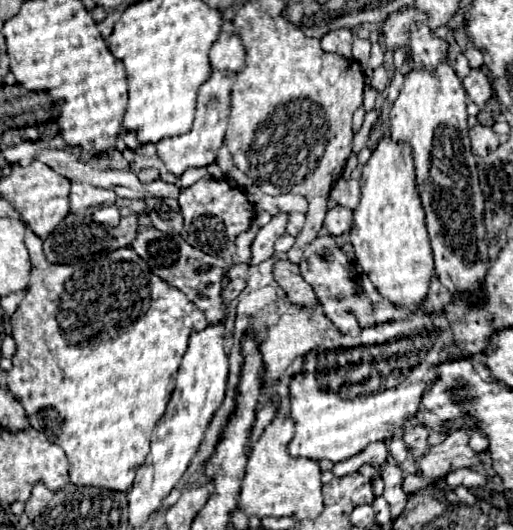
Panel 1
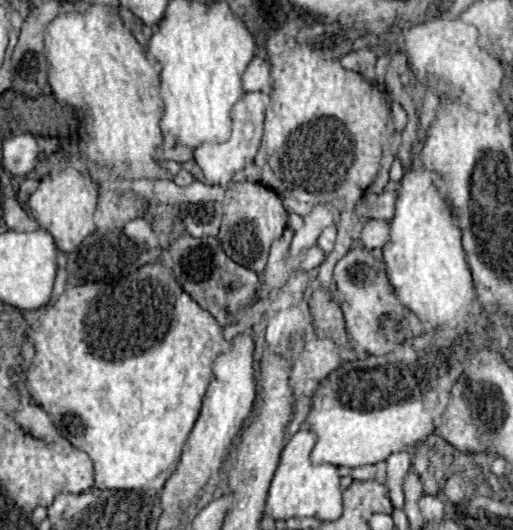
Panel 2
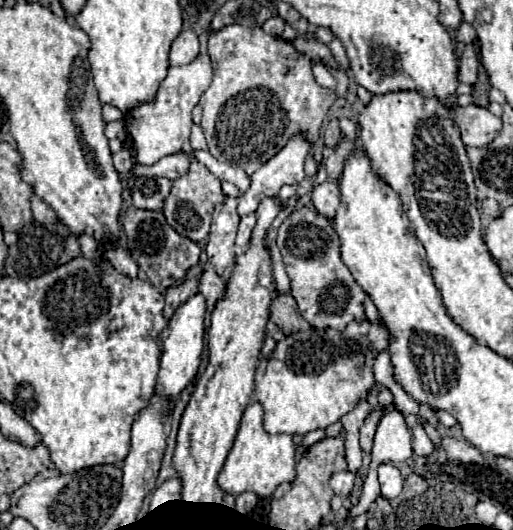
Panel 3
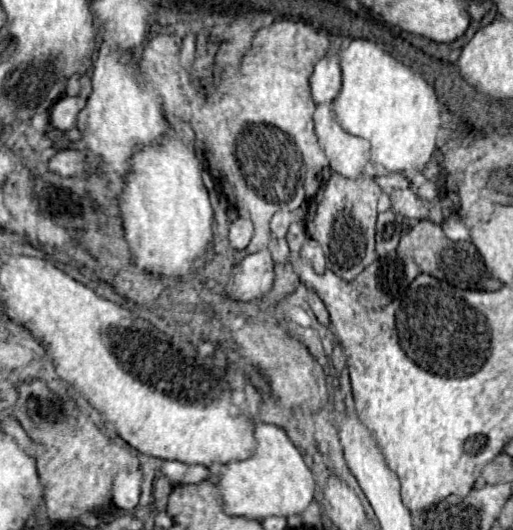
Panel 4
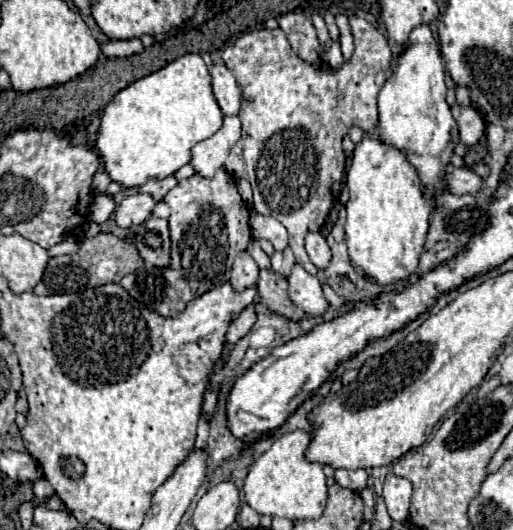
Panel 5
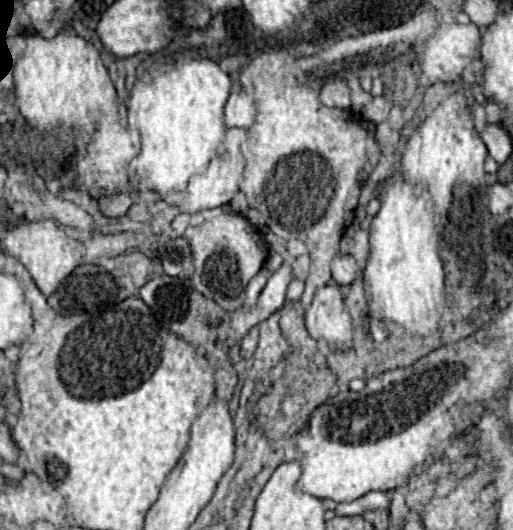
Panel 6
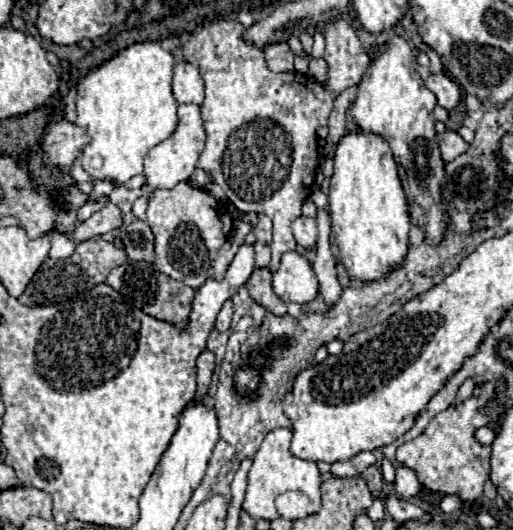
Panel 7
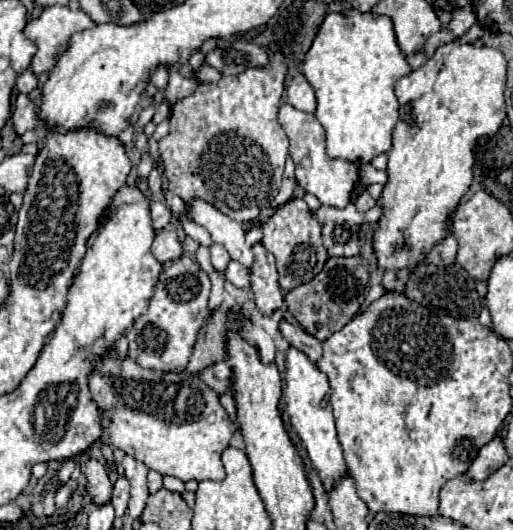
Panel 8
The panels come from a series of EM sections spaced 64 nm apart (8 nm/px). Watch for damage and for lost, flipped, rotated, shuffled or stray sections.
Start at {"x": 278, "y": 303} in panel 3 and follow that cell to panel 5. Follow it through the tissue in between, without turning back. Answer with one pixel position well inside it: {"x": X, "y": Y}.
{"x": 273, "y": 290}

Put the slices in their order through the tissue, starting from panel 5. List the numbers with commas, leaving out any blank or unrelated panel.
5, 4, 7, 6, 1, 2, 8, 3

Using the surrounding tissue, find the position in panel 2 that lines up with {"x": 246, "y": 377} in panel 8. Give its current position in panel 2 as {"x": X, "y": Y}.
{"x": 293, "y": 360}

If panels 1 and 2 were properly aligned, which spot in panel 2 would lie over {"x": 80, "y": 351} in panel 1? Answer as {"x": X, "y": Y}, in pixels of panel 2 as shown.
{"x": 103, "y": 366}

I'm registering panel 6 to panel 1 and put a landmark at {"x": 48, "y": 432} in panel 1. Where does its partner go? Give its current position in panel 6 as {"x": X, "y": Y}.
{"x": 51, "y": 477}

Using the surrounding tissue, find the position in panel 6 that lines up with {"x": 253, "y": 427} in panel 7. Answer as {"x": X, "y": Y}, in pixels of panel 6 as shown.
{"x": 267, "y": 456}

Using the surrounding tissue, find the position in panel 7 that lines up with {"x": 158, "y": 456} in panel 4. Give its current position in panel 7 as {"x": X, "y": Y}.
{"x": 377, "y": 447}

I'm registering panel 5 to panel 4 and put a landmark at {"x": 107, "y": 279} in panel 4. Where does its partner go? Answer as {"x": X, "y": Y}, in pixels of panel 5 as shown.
{"x": 442, "y": 289}

